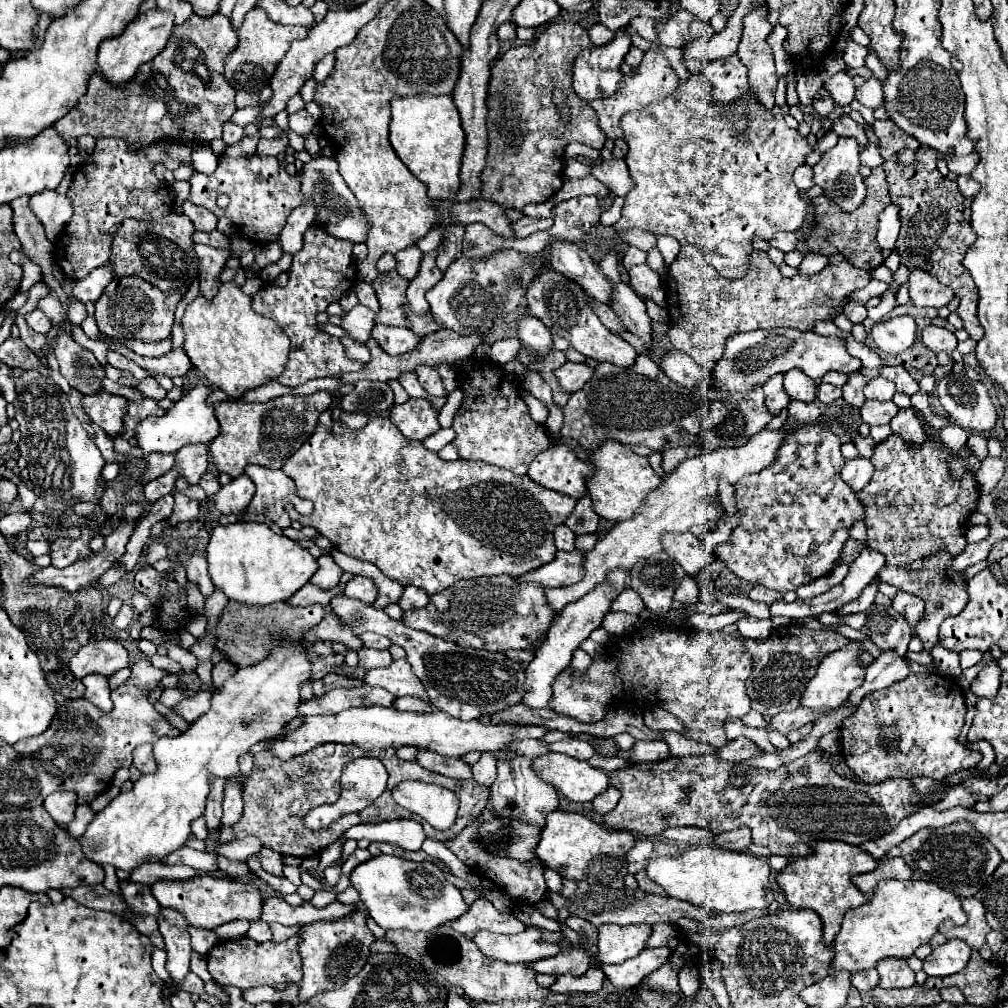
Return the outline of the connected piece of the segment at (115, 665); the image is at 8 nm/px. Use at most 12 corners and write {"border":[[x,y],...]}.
{"border":[[115,640],[91,642],[69,660],[75,678],[127,666]]}

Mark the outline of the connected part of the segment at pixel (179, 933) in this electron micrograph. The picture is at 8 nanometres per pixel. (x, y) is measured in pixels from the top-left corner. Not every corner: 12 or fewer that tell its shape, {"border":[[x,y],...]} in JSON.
{"border":[[163,908],[167,972],[175,984],[189,974],[187,920]]}

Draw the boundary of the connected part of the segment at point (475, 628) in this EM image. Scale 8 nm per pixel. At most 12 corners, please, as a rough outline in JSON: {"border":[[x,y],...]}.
{"border":[[455,582],[403,612],[459,646],[525,650],[549,630],[541,586]]}

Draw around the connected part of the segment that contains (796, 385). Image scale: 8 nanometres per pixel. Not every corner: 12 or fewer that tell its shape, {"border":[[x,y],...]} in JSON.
{"border":[[803,370],[785,372],[793,400],[813,402],[817,384]]}

